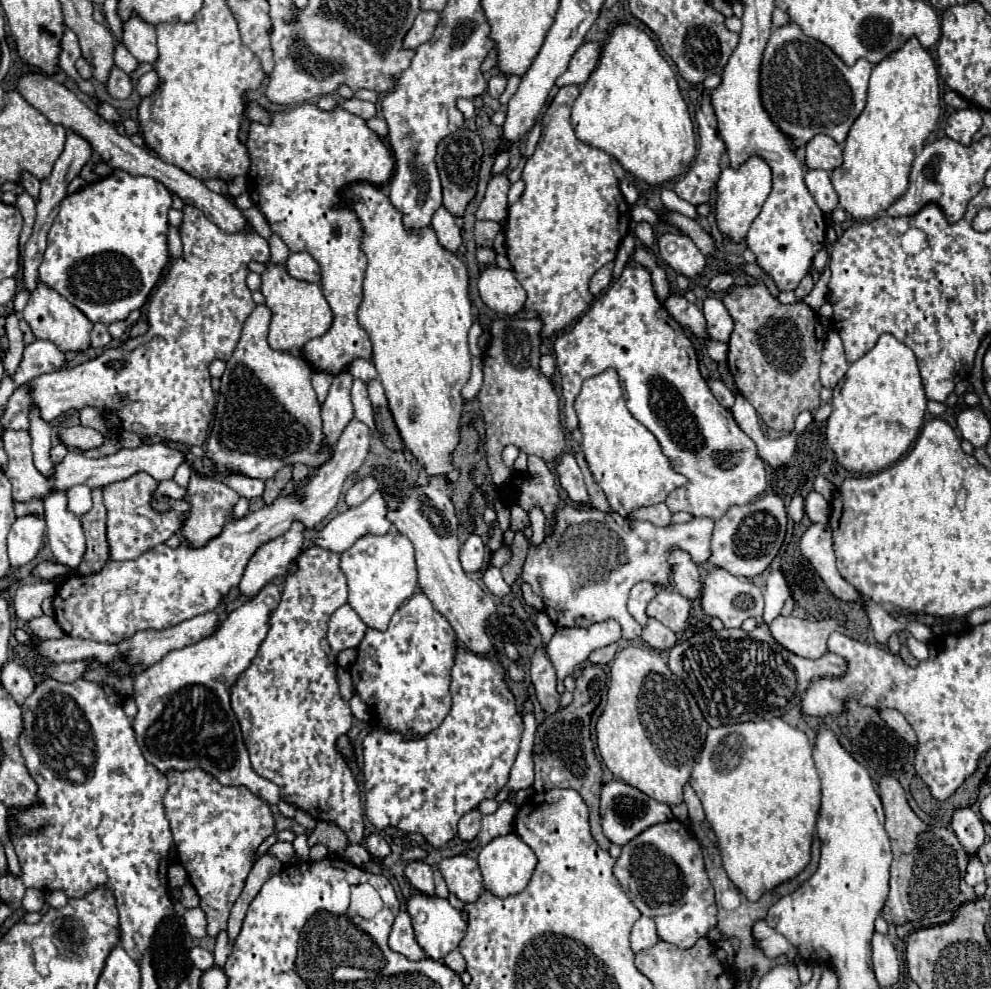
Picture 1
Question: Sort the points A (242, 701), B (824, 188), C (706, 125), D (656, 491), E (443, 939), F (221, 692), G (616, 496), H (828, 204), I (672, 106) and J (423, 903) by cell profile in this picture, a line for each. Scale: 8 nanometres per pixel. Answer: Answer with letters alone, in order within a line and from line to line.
A
B H
C
D G
E J
F
I

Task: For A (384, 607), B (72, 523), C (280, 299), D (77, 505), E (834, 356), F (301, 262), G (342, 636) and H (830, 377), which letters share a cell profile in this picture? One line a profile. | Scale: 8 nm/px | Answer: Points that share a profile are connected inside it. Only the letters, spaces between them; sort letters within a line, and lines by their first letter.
A
B
C
D
E H
F
G

